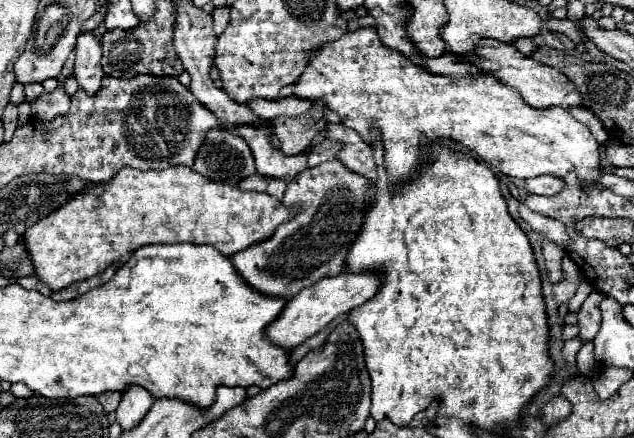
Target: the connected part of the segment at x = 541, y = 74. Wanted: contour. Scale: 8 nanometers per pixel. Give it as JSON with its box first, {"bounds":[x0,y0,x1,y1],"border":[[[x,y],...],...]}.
{"bounds":[463,40,581,108],"border":[[[481,40],[477,56],[463,56],[465,60],[473,62],[475,66],[483,68],[487,74],[495,76],[497,80],[501,80],[503,84],[515,88],[523,100],[533,106],[533,108],[551,108],[551,106],[559,106],[559,108],[571,108],[571,106],[581,106],[581,96],[579,90],[575,88],[575,84],[561,74],[559,70],[545,66],[541,62],[531,60],[529,56],[521,54],[513,44],[505,44],[505,42],[497,42],[497,40]]]}

